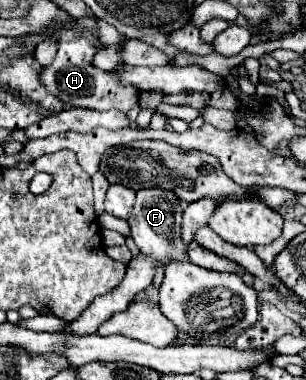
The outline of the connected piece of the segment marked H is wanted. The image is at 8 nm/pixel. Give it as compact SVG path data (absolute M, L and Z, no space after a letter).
M62 32L58 36L58 52L54 62L40 72L40 80L46 86L46 90L54 96L58 96L62 102L72 104L72 106L82 106L82 108L92 108L92 110L122 110L128 112L130 108L136 106L138 94L134 86L122 86L118 84L110 72L98 70L90 64L94 56L94 46L88 40L82 40L82 36L70 36L70 32Z

